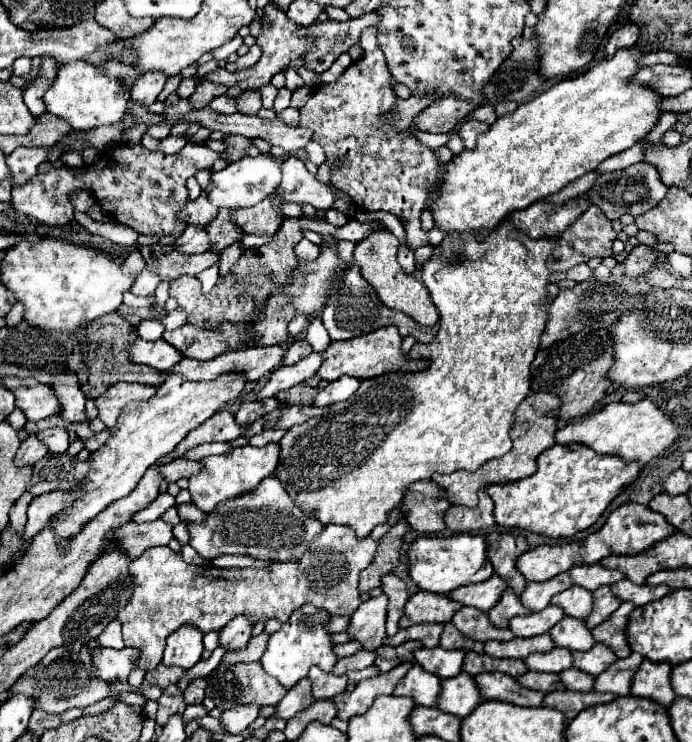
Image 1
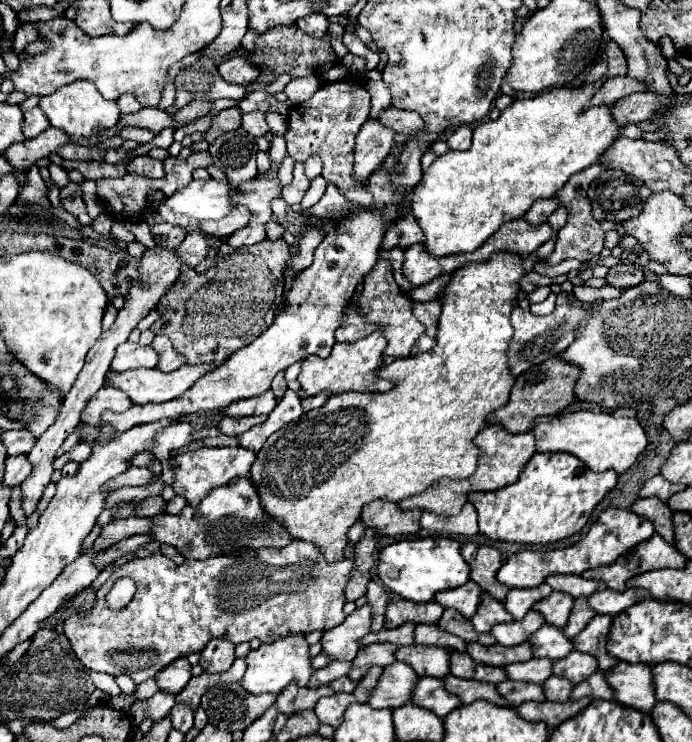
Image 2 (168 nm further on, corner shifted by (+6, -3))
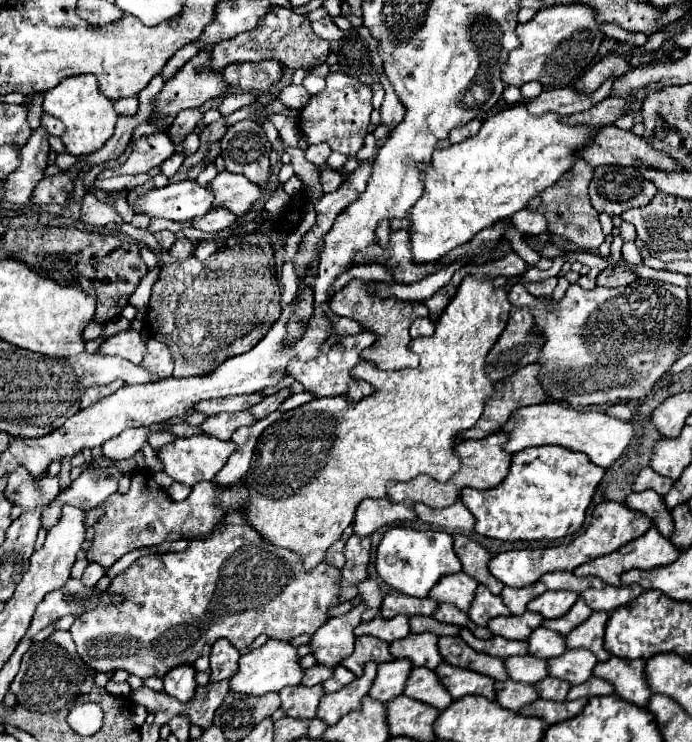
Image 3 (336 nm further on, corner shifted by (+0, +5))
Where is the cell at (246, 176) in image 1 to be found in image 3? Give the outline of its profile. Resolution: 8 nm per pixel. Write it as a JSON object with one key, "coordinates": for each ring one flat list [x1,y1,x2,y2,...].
{"coordinates":[[184,180,184,182,168,184,164,188,154,188,148,194,136,198,136,206,132,210,136,214,144,212,150,218,158,216,158,218,174,220,174,222,188,222,188,220,194,220,202,214,208,214,212,208,214,208,214,194,206,186,200,186,196,180]]}

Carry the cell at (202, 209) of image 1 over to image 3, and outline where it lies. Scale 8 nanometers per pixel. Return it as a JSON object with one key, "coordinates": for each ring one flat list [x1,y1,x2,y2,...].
{"coordinates":[[160,230,160,232,154,234,154,238,158,240,158,244,160,244,164,250,168,250,168,248,176,242,176,234,170,232,170,230]]}

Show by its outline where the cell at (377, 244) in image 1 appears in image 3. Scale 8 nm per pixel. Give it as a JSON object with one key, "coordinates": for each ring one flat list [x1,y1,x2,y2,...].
{"coordinates":[[350,280,346,288,334,294,330,300,330,308,335,315,340,317,352,318,358,320,366,330,378,334,378,340,370,346,370,350,362,352,362,360,378,364,382,370,400,370,400,368,414,368,418,366,420,358,410,350,410,334,408,328,414,320,408,320,408,316,402,316,402,310,406,308,408,302,398,300,398,298,378,298,376,292,368,288,368,282,364,280]]}

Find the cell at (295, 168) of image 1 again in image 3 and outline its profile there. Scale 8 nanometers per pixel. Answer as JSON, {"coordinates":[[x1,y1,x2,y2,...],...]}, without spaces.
{"coordinates":[[220,172,208,188,214,192,214,208,224,207,237,216,244,215,260,200,260,186,242,174]]}

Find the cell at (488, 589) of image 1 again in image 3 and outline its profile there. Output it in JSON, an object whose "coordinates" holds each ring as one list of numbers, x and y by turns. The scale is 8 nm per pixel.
{"coordinates":[[458,572,458,574,450,574,444,576,432,590,430,590,430,598,434,598,436,602,448,602,458,606,462,612,470,610,470,602,474,600,474,590,478,588,478,584,474,582,474,578,470,578,466,572]]}

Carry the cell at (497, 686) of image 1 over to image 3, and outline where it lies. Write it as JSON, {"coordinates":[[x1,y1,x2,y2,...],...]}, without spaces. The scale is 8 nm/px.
{"coordinates":[[442,662,436,670,434,670,440,678,440,682,444,684,444,688,452,694,454,700,462,698,462,696,468,696,468,694,482,694,490,700,496,698,496,692,494,692,494,680,490,676,484,676,484,674,476,674,472,670,466,670,466,668,454,668,446,662]]}

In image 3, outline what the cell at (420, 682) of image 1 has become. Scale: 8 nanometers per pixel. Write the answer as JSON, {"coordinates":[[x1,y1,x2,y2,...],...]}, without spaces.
{"coordinates":[[392,660,378,666,378,676,370,688,370,696,380,702,390,702,392,698,400,696,404,692,404,686,408,682,408,674,412,670,410,660]]}

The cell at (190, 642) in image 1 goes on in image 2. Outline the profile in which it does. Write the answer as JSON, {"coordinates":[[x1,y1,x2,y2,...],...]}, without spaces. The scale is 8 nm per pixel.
{"coordinates":[[180,658,180,662,172,662,172,666,166,666,164,670,160,670,160,674,156,674,156,684,162,692,178,694,184,690,190,678,192,678,192,672,190,672,188,660]]}

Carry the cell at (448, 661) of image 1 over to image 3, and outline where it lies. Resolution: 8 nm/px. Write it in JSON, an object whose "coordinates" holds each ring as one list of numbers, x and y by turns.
{"coordinates":[[430,632,410,634,402,640,396,640,390,644,390,652,394,654,394,658,408,658,414,666,424,666,430,670,434,670,436,666,428,662,436,662,438,666,442,664,442,656,438,652,438,636]]}

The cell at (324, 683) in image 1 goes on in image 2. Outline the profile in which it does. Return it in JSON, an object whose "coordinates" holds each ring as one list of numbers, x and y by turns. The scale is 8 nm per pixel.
{"coordinates":[[288,684,278,694,276,706,282,714,292,716,292,714,302,712,302,710,312,710,322,696,332,696,332,694,334,694,334,690,330,690,330,686,320,686,316,690,308,690,306,686,300,688,296,684]]}

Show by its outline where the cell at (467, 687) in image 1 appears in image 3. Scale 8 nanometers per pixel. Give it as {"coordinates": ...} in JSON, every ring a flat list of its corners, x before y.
{"coordinates":[[412,668,404,694,420,702,426,702,438,710,446,710,454,702,454,698,450,698,442,682,438,682,438,676,428,668]]}

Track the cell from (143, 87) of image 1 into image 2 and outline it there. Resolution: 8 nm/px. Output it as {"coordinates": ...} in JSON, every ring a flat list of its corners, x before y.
{"coordinates":[[124,94,124,96,120,96,118,100,116,100,116,104,120,106,120,112,122,114,132,114,132,112,136,112,136,110,140,110,140,106,138,106,138,102,136,102,136,98,132,98,132,94]]}

